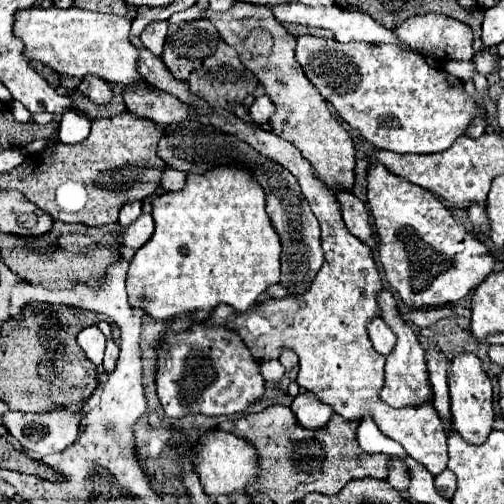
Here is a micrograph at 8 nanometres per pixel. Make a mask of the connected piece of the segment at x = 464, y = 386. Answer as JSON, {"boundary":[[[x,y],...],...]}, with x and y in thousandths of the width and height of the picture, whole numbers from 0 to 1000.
{"boundary":[[[915,700],[895,716],[891,732],[891,784],[895,784],[895,819],[899,851],[935,883],[958,883],[970,859],[978,855],[978,764],[966,740],[954,728],[954,716],[938,700]]]}

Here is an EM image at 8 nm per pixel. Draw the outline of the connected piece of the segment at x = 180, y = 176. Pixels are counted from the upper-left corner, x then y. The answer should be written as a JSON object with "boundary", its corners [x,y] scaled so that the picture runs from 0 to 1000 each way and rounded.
{"boundary":[[[327,335],[323,339],[323,359],[319,359],[319,371],[323,379],[351,379],[351,375],[363,375],[367,367],[367,343],[355,343],[351,335]]]}

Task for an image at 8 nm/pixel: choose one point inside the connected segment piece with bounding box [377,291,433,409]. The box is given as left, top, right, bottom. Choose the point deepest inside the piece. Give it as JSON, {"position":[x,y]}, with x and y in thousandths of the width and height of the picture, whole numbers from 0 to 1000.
{"position":[806,748]}

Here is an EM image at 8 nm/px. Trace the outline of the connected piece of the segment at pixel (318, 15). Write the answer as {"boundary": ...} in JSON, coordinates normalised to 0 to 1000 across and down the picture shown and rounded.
{"boundary":[[[573,6],[573,10],[546,10],[542,30],[550,42],[558,46],[593,46],[593,50],[609,50],[609,54],[641,54],[665,65],[665,77],[677,85],[692,85],[692,81],[724,81],[724,85],[776,85],[776,89],[792,89],[804,101],[815,101],[812,89],[800,89],[788,81],[784,65],[764,58],[760,50],[744,46],[736,34],[728,34],[728,26],[716,22],[692,22],[692,18],[677,18],[677,14],[609,14],[597,6]]]}

